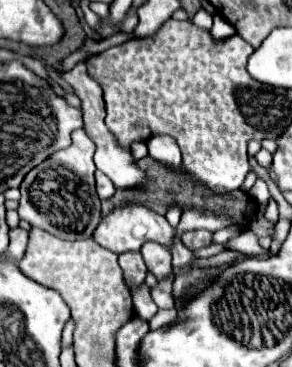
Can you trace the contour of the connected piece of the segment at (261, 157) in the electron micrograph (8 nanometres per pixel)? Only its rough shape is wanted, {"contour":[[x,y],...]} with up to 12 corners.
{"contour":[[261,148],[255,155],[260,166],[268,171],[276,183],[276,175],[270,170],[272,154]]}

